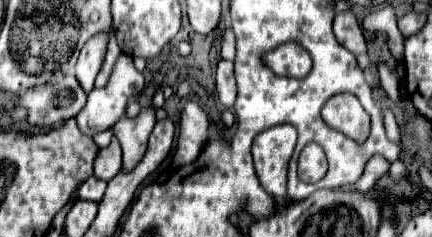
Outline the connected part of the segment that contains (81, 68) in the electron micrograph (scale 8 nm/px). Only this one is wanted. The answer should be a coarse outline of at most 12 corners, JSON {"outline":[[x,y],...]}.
{"outline":[[92,36],[80,50],[76,76],[86,92],[104,64],[108,36]]}

